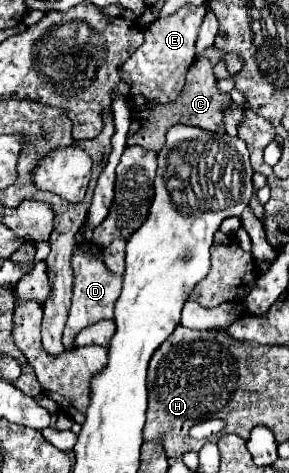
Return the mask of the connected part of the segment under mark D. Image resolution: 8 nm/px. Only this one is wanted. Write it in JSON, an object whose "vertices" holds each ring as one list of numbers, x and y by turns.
{"vertices":[[90,241,76,243,76,249,74,249,74,299,72,299,68,323,64,329,64,339,62,339,66,349,74,349,74,337,84,327,94,325,102,319,112,319,112,311,114,311,114,303,120,295,120,287,122,287,122,277,108,273,108,269,104,267,104,261,102,261,100,247,92,245]]}

